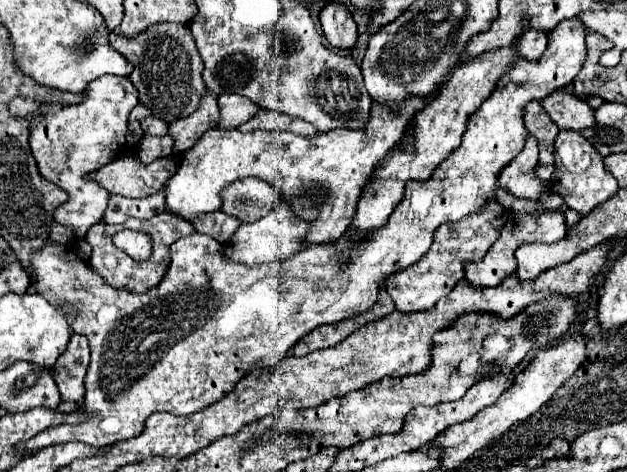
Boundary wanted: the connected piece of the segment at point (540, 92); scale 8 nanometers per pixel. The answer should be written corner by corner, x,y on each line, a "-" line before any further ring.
572,17
560,21
548,35
548,47
542,57
534,61
518,59
514,67
502,77
496,91
482,101
482,105
468,117
466,133
462,135
462,145
434,171
426,181
408,181
404,189
404,199
396,205
386,225
370,231
370,235
354,241
342,235
338,241
328,245
310,245
298,255
274,261
266,265
246,267
226,261
218,241
204,233
192,233
178,239
170,246
172,265
158,287
146,293
130,293
124,289
114,289
102,277
86,265
70,245
44,241
40,249
30,255
32,265
32,289
50,297
50,301
74,301
82,313
74,317
74,333
86,335
92,349
92,361
86,373
86,395
84,407
88,419
76,425
56,425
38,433
26,443
18,443
16,451
38,451
42,447
58,443
86,443
92,447
104,447
118,441
126,441
142,433
146,417
156,411
168,411
174,415
190,415
218,399
222,399
238,379
254,369
256,365
276,365
298,339
302,339
310,329
326,323
338,323
342,319
352,319
358,313
370,309
384,285
384,279
398,271
414,265
432,245
432,235
442,223
460,221
466,215
480,213
488,201
496,199
496,177
498,169
510,163
524,145
528,131
524,127
524,107
530,101
542,101
550,93
564,89
578,75
584,59
586,29

